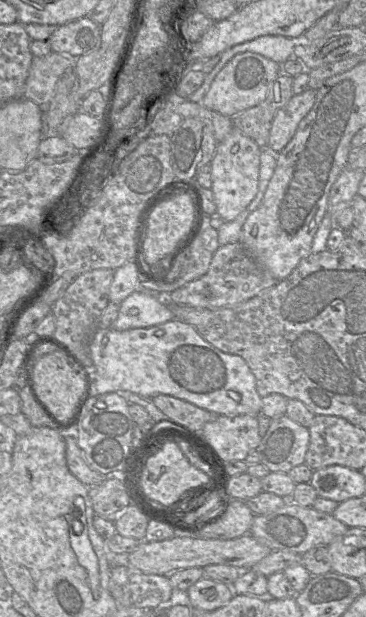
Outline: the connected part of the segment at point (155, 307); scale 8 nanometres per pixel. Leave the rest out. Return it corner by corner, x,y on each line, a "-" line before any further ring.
137,290
119,304
118,317
112,328
118,331
134,328
148,328
168,322
174,318
174,314
166,301
159,299
156,294

